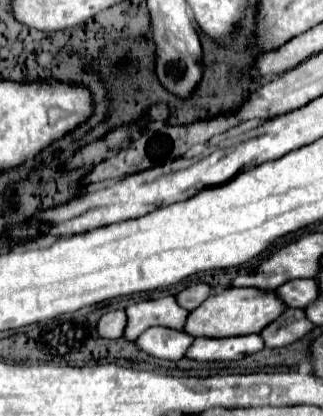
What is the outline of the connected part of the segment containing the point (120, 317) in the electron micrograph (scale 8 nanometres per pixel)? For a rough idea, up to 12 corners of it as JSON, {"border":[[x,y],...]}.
{"border":[[113,309],[99,319],[97,331],[105,339],[123,337],[127,313]]}

